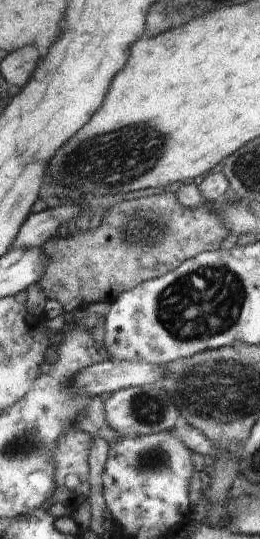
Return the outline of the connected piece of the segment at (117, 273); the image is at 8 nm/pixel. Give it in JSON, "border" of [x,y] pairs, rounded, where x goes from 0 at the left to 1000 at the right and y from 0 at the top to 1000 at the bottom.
{"border":[[[662,356],[469,371],[412,388],[377,423],[192,442],[165,458],[192,486],[142,527],[177,551],[223,558],[254,581],[365,562],[427,564],[462,542],[623,514],[746,475],[873,456],[881,436],[885,427],[808,382],[731,390]]]}

